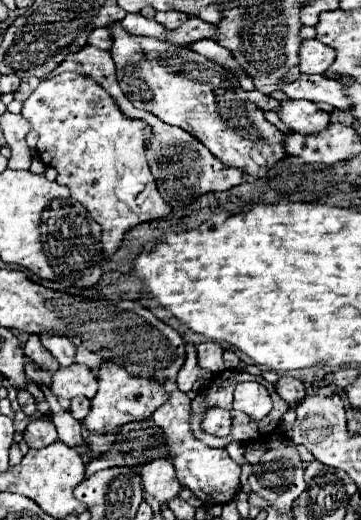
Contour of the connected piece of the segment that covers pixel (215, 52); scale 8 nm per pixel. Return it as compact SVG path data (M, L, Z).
M209 38L199 40L199 42L193 42L189 48L193 52L199 52L199 54L211 58L213 62L223 64L225 68L237 68L237 70L241 70L241 66L235 62L235 58L231 58L231 54L227 54L227 50L223 50L223 46L219 46L217 42L211 42Z

